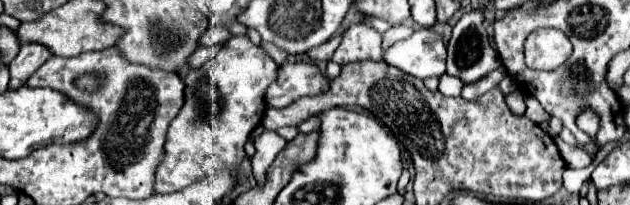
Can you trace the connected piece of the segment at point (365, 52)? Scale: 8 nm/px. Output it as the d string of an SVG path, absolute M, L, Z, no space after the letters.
M353 24L343 34L341 44L337 46L331 60L343 66L361 60L381 60L381 56L383 56L381 34L369 26Z

